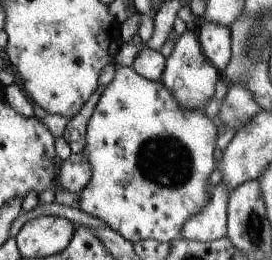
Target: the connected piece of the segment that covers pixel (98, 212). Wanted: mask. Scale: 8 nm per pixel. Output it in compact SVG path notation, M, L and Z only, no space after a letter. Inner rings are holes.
M114 61L114 73L111 80L98 91L98 99L94 104L92 113L88 118L85 127L84 147L81 153L86 158L90 168L90 177L88 183L77 193L77 208L87 216L100 220L104 226L108 226L131 244L140 240L154 240L160 243L169 243L181 235L181 229L188 218L196 215L209 200L206 188L208 185L208 176L215 168L212 159L212 151L216 147L215 141L220 131L214 126L211 119L204 115L202 109L196 108L187 112L186 108L181 108L177 101L172 99L173 95L160 83L160 81L150 81L140 77L130 66L117 66Z

